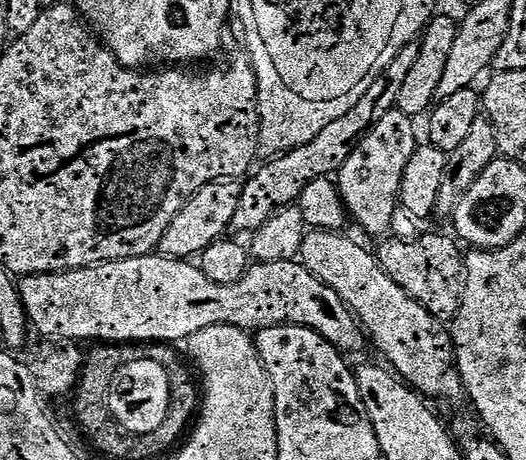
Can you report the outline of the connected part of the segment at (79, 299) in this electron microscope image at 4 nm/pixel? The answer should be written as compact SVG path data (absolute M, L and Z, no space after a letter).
M154 252L78 270L60 270L57 274L26 274L20 279L19 287L26 316L32 329L41 333L42 339L97 338L93 340L101 344L177 344L177 341L186 341L195 332L213 326L233 326L246 332L256 332L265 327L293 325L311 327L345 354L361 349L365 342L367 344L367 336L360 323L339 294L297 260L252 263L239 281L223 285L211 281L196 263Z

